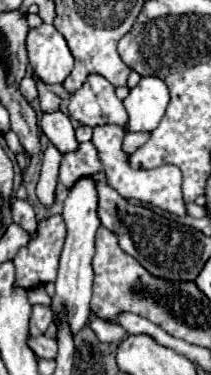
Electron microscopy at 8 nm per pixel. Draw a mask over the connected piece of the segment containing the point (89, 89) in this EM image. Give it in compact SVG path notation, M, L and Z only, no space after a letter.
M97 74L87 76L83 88L71 96L69 116L87 126L117 124L127 128L129 120L123 102L115 96L115 88Z

